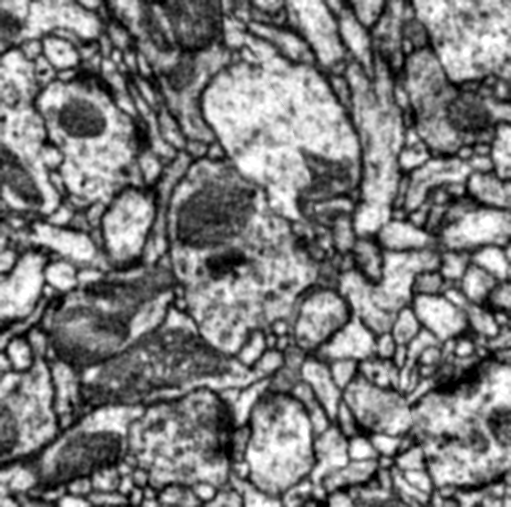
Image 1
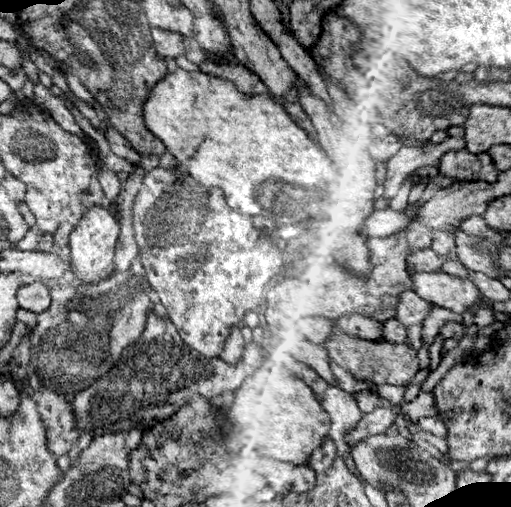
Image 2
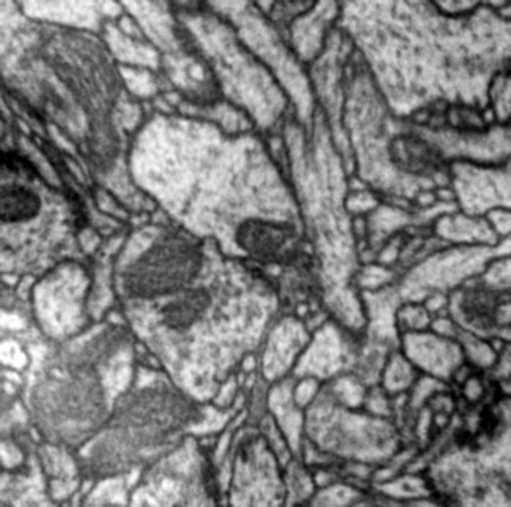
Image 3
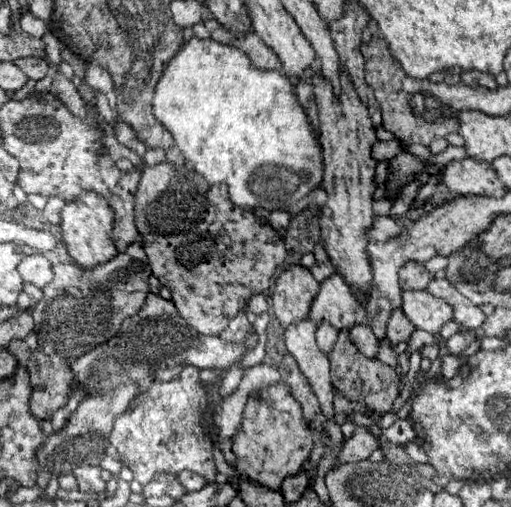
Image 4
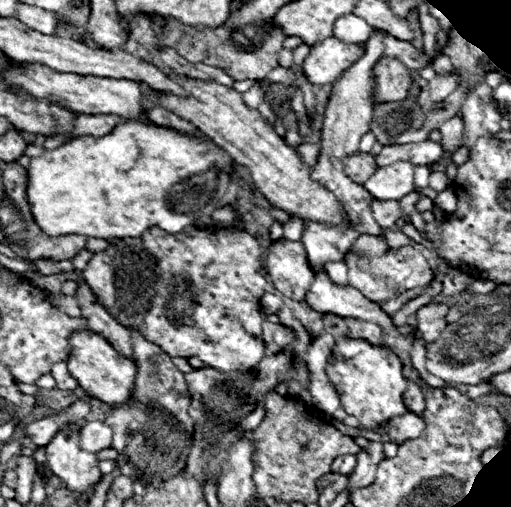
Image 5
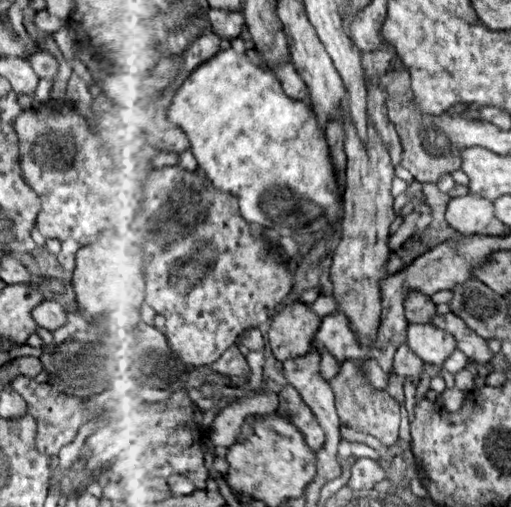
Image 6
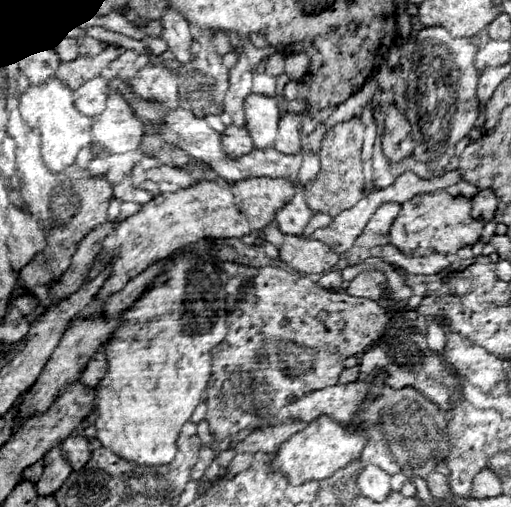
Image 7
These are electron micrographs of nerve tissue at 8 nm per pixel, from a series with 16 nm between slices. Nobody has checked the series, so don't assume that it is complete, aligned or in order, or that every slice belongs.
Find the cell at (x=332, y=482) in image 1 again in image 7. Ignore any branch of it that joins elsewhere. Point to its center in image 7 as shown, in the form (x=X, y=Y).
(x=397, y=140)

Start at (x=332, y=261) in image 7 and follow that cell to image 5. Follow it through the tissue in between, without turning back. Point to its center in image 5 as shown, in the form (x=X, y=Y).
(x=287, y=266)

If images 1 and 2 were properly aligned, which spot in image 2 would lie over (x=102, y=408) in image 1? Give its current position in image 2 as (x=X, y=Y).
(x=98, y=440)

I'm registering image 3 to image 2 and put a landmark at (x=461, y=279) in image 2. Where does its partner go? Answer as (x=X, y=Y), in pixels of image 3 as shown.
(x=449, y=340)

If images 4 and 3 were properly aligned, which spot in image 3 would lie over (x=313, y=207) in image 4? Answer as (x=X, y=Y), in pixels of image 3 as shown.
(x=300, y=258)

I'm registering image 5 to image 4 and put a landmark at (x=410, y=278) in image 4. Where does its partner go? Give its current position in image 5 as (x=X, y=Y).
(x=360, y=170)

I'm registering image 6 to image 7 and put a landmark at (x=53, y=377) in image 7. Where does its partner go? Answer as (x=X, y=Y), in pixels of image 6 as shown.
(x=305, y=40)

